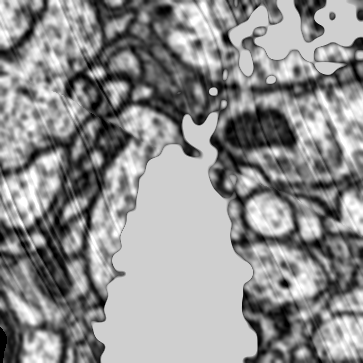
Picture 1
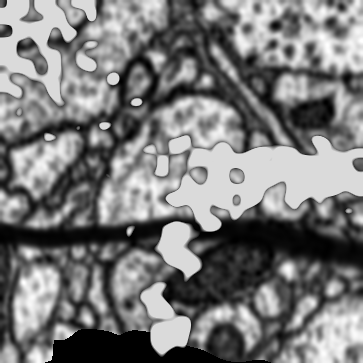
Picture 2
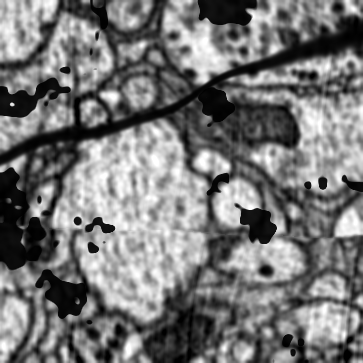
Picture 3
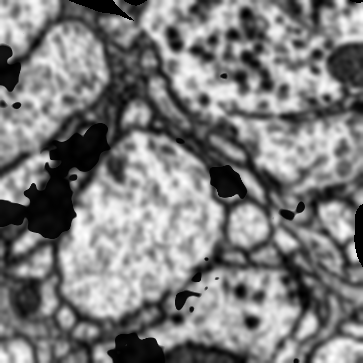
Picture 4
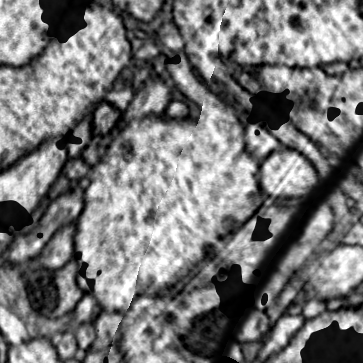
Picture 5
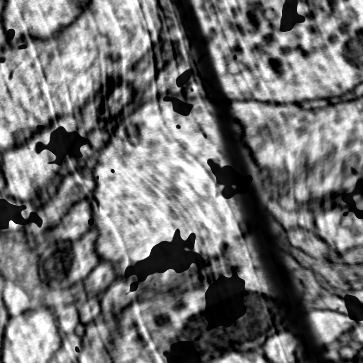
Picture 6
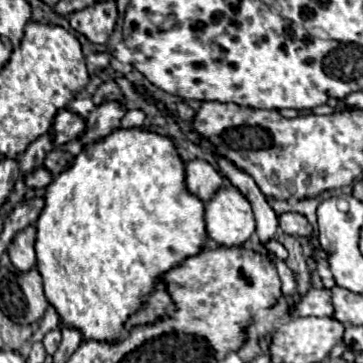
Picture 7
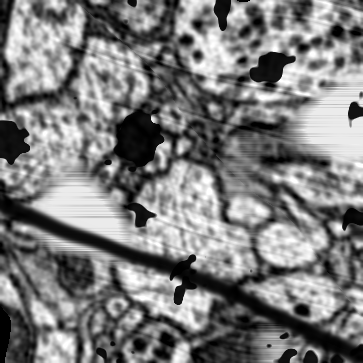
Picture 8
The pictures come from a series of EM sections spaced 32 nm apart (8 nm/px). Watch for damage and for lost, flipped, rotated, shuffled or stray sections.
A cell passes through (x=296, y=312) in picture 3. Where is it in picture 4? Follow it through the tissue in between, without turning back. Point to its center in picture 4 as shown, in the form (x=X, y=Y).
(x=341, y=353)

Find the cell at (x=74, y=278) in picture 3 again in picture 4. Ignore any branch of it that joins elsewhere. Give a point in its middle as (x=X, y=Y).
(x=62, y=348)

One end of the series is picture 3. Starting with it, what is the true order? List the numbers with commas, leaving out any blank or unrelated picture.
3, 8, 1, 7, 2, 5, 6, 4

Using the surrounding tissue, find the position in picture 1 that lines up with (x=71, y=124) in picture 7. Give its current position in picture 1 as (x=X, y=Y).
(x=86, y=92)

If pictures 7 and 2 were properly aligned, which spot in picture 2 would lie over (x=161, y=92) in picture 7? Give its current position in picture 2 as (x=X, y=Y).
(x=236, y=59)

